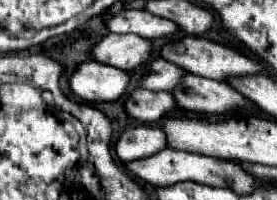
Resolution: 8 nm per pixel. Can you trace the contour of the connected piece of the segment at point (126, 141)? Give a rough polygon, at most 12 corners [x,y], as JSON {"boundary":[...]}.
{"boundary":[[159,126],[129,128],[115,144],[121,162],[169,148]]}

